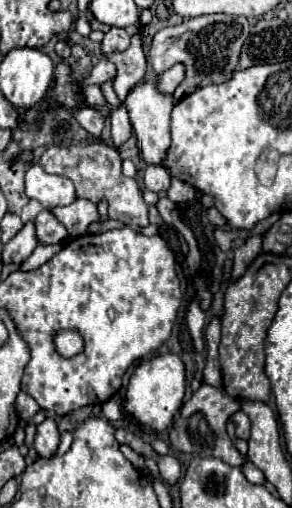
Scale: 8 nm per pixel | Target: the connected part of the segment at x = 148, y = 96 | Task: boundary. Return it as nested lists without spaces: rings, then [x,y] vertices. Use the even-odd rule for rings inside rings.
[[[148,81],[128,93],[126,107],[128,107],[130,123],[132,123],[132,129],[136,135],[136,147],[140,151],[140,157],[146,161],[146,165],[164,167],[164,159],[166,159],[168,147],[170,147],[170,111],[174,107],[172,95],[160,95],[160,91],[156,91],[156,83]]]

